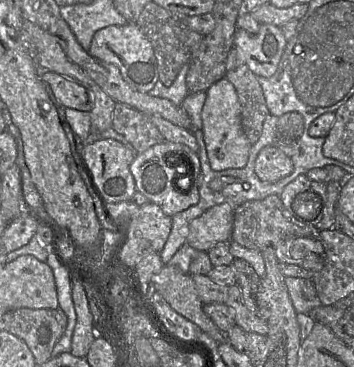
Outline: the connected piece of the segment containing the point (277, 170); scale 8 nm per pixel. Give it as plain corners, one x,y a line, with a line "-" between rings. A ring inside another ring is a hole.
275,145
261,149
255,160
255,172
263,182
274,183
291,174
291,158

